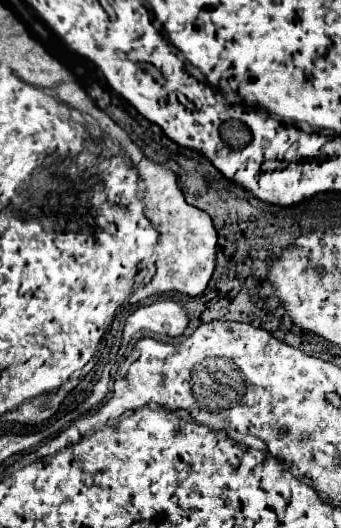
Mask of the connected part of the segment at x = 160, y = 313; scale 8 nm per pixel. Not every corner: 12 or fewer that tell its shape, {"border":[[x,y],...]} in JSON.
{"border":[[171,300],[139,306],[125,322],[121,345],[141,330],[181,336],[187,312]]}

